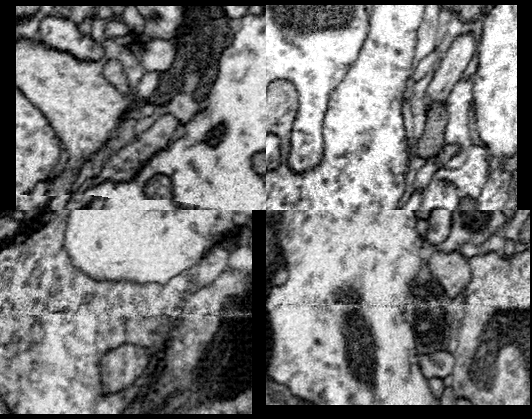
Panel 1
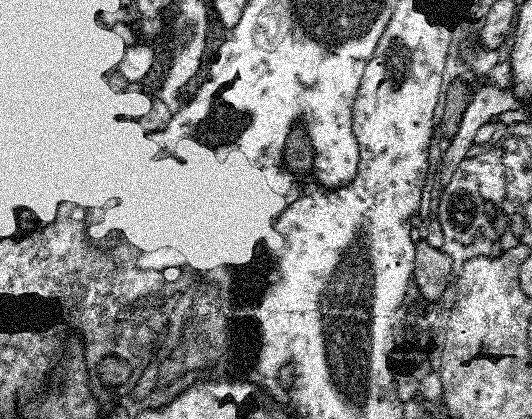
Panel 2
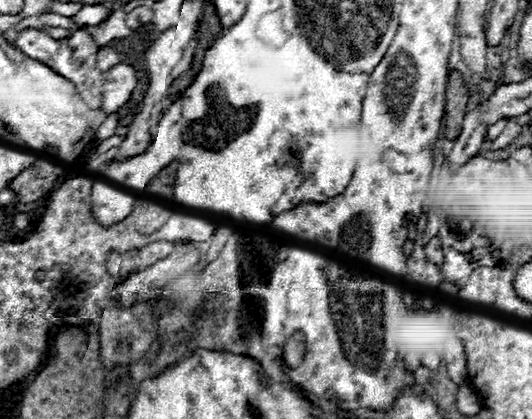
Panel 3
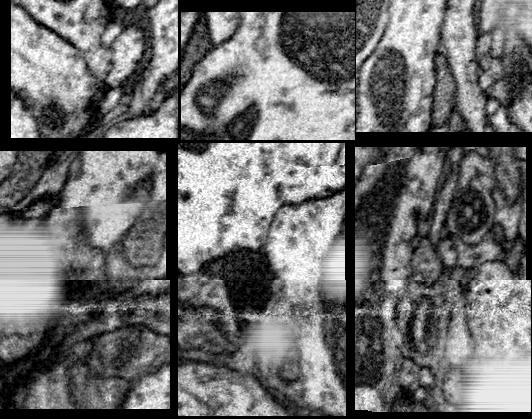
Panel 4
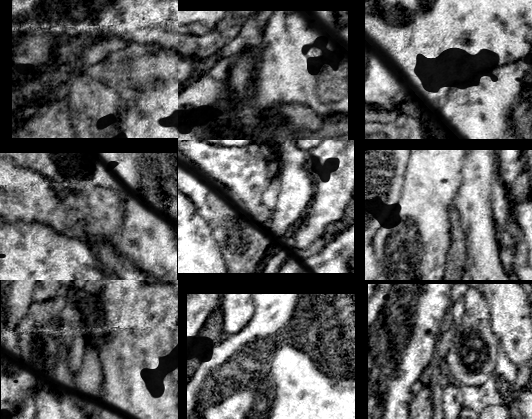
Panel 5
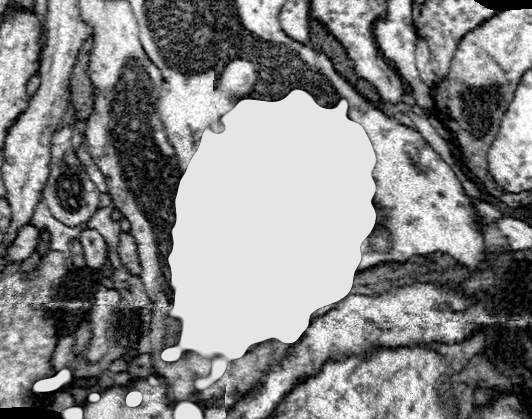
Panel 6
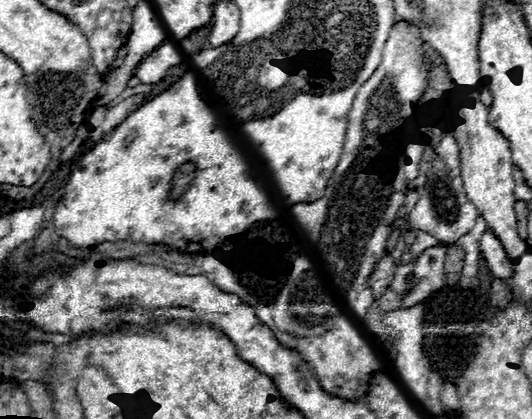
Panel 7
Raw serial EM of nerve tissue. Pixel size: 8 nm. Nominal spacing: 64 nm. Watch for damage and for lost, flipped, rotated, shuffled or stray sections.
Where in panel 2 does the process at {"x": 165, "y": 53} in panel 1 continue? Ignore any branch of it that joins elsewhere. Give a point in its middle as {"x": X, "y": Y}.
{"x": 136, "y": 61}

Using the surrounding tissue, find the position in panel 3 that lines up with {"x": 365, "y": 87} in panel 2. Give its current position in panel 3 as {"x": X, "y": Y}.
{"x": 369, "y": 93}

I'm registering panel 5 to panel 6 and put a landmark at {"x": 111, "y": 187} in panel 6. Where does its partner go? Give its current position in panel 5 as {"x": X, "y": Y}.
{"x": 427, "y": 346}

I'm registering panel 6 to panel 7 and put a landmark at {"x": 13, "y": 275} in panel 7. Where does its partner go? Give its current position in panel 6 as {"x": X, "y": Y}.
{"x": 527, "y": 279}

